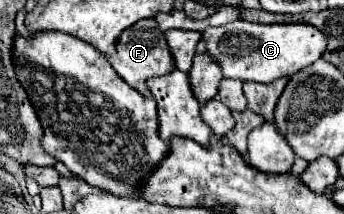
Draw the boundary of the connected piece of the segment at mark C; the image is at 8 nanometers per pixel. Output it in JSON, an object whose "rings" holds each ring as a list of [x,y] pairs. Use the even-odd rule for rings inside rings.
{"rings":[[[247,20],[229,22],[217,28],[209,26],[203,30],[203,42],[207,54],[221,66],[223,76],[261,84],[299,72],[319,60],[327,46],[323,32],[309,24],[255,24]]]}

